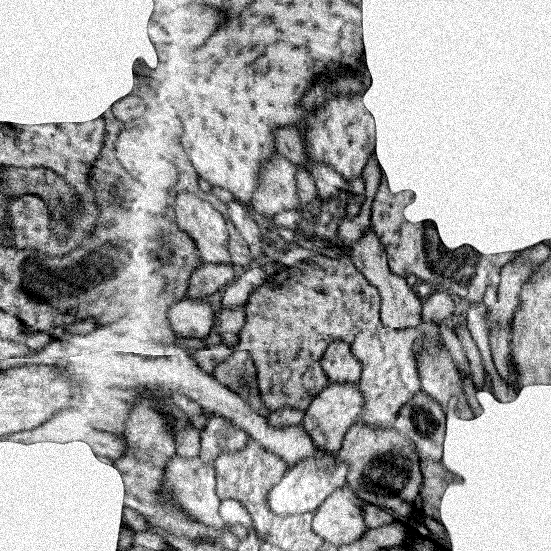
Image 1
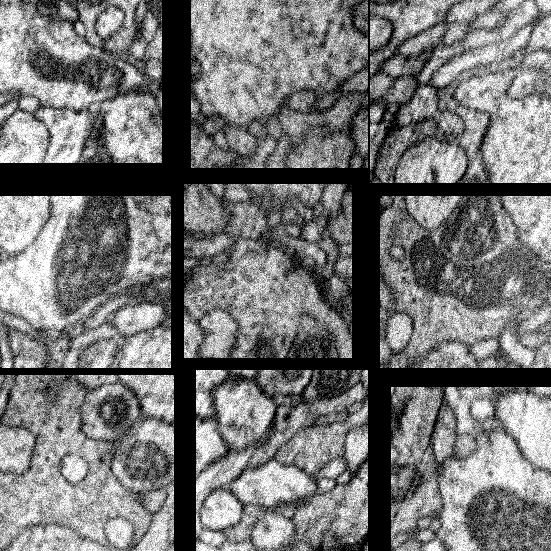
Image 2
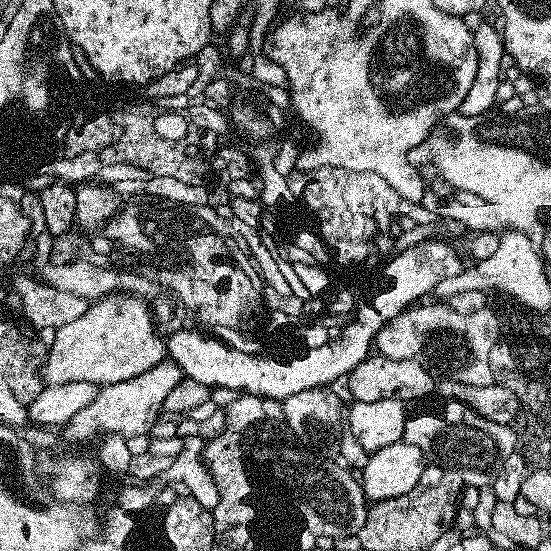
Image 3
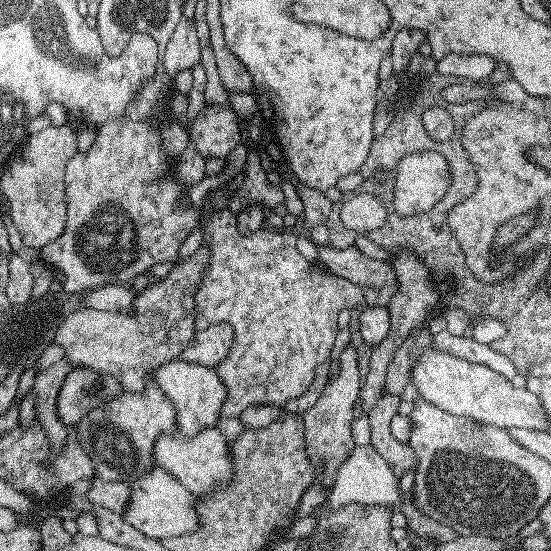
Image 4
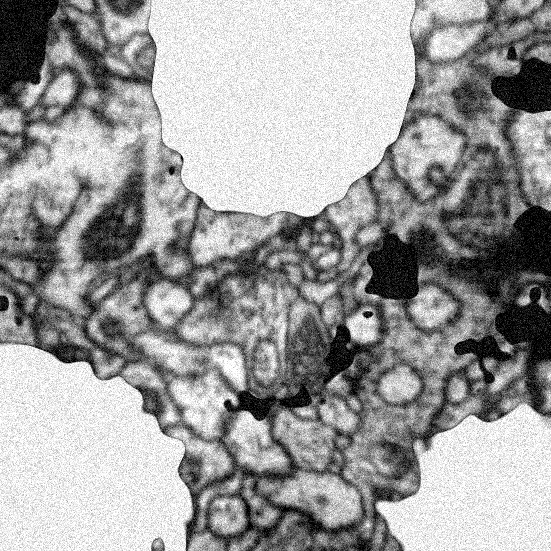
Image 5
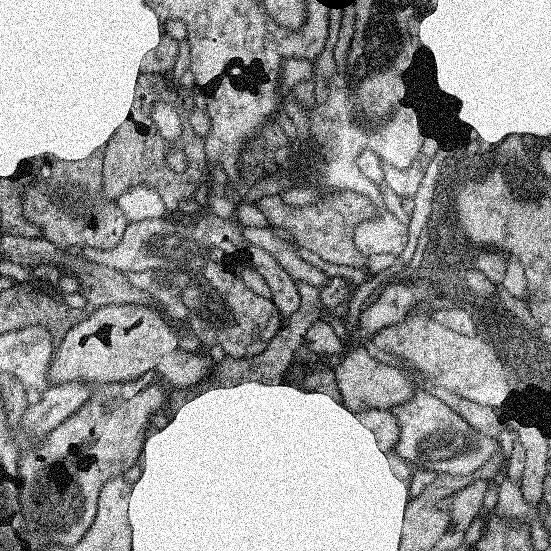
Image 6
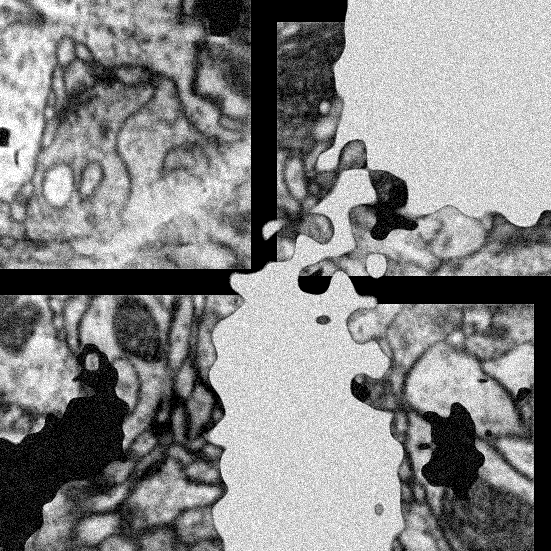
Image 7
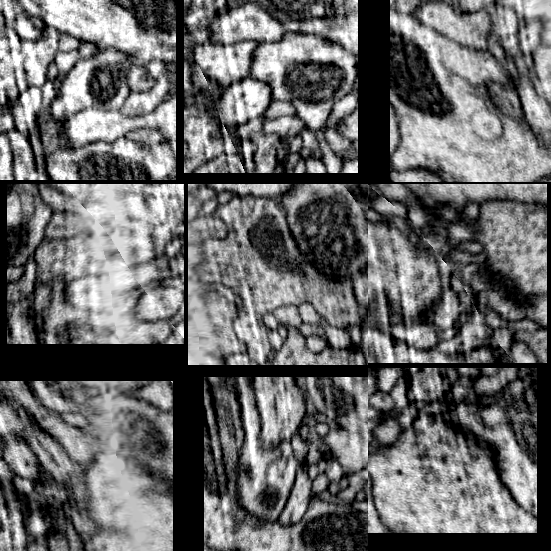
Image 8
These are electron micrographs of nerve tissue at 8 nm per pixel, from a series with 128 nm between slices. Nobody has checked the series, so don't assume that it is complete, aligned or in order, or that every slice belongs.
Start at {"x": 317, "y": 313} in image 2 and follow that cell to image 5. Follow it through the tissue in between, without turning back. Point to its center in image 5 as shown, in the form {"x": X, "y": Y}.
{"x": 246, "y": 311}

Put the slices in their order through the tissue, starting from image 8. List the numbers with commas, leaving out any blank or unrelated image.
8, 3, 6, 7, 4, 1, 2, 5

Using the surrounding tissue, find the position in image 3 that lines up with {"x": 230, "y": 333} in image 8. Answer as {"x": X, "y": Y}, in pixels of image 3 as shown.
{"x": 207, "y": 550}

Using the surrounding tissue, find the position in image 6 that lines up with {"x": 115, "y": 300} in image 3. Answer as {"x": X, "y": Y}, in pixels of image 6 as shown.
{"x": 146, "y": 287}

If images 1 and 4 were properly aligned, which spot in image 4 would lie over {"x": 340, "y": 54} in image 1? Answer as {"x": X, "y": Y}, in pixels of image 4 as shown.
{"x": 217, "y": 58}

